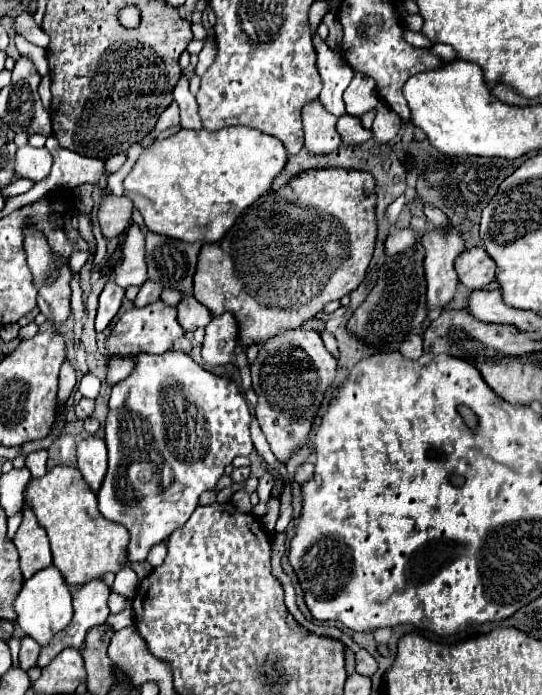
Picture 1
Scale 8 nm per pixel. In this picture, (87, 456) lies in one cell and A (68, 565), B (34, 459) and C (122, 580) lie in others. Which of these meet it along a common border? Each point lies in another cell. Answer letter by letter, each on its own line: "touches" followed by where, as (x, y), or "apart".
A: touches (85, 480)
B: apart
C: touches (107, 463)

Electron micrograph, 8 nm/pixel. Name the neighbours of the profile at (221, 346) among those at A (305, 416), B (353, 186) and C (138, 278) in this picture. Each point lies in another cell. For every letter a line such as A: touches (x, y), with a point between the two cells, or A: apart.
A: touches (250, 377)
B: touches (237, 325)
C: apart

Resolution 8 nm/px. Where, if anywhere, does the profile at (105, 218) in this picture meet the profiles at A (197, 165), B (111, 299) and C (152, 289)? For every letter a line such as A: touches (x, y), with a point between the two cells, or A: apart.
A: touches (129, 199)
B: apart
C: apart

